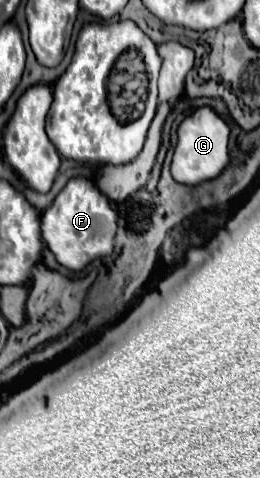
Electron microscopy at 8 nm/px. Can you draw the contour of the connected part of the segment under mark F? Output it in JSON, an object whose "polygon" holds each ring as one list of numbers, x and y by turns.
{"polygon":[[71,178,53,204,41,214,41,232,47,248,55,254,55,260,67,270,79,272,95,258,109,256,113,252,117,214,107,196,103,196,91,180]]}

